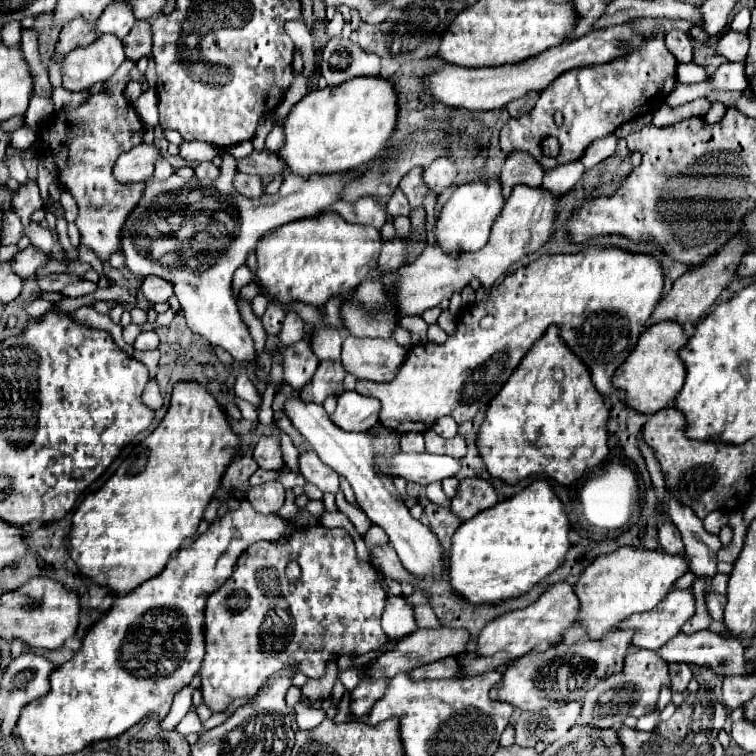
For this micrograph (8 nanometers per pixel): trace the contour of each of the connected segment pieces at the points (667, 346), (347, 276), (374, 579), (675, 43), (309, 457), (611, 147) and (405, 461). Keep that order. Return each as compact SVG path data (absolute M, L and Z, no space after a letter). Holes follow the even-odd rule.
M658 322L642 332L634 352L616 370L616 376L612 376L614 386L628 392L626 402L630 408L634 408L640 414L654 414L674 402L686 378L686 366L678 356L678 350L686 342L688 336L678 322Z
M334 212L316 218L302 218L268 232L256 246L258 272L254 280L262 290L282 306L298 300L312 306L324 306L330 298L350 294L378 266L382 238L370 238L372 228L350 224Z
M312 526L312 528L296 528L284 542L258 542L252 544L246 552L242 552L242 556L238 558L238 564L234 568L234 574L226 580L226 584L222 584L214 594L208 596L206 602L206 624L204 624L204 638L206 638L206 656L202 660L202 668L200 668L200 680L202 680L202 696L204 696L204 704L212 710L212 712L226 712L236 700L252 700L252 696L260 690L260 686L266 682L268 676L272 676L274 672L282 670L286 664L300 664L302 672L310 678L320 678L324 674L324 666L326 660L332 654L366 654L370 650L378 650L388 636L384 634L382 626L380 626L380 616L384 612L384 602L386 602L386 590L384 590L384 578L382 574L370 564L370 562L360 562L358 554L356 554L356 546L352 536L344 530L344 528L324 528L324 526ZM288 560L296 560L302 568L302 576L298 580L298 584L290 584L284 576L284 564Z
M670 30L666 34L666 46L678 58L678 62L692 62L692 44L682 30Z
M304 450L298 458L300 462L300 474L314 486L318 486L322 492L338 492L340 486L340 476L330 470L326 464L320 462L318 454L314 450Z
M616 134L598 138L598 140L594 140L594 142L586 148L586 152L584 152L584 156L580 158L580 162L582 162L586 168L592 168L592 166L596 166L598 162L606 160L608 156L612 156L614 150L616 150L616 144L618 144Z
M398 452L392 462L378 460L378 466L384 474L402 476L406 480L428 486L432 482L440 482L444 478L458 474L458 470L462 468L462 460L452 456L436 456L428 452L424 454Z

